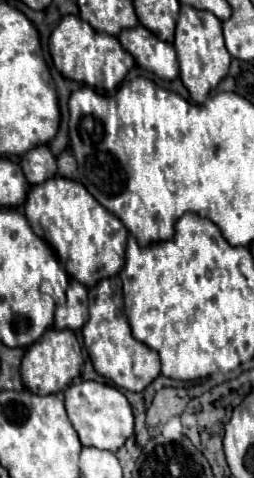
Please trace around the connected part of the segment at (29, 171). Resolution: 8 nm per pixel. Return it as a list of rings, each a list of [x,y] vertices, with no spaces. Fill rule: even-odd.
[[[37,146],[35,150],[29,150],[21,156],[21,168],[29,184],[43,184],[45,180],[53,178],[57,174],[57,162],[55,156],[47,146]]]

